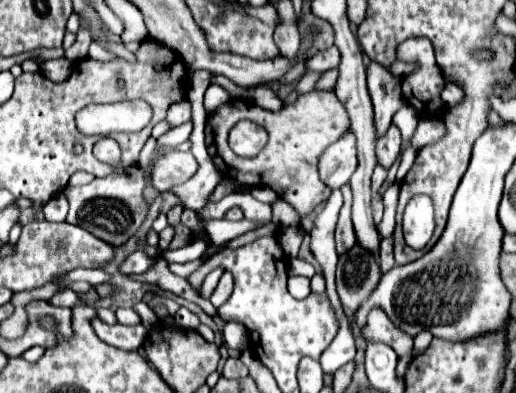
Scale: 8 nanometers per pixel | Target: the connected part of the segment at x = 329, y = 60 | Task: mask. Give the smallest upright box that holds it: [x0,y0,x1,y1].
[306,47,340,73]

